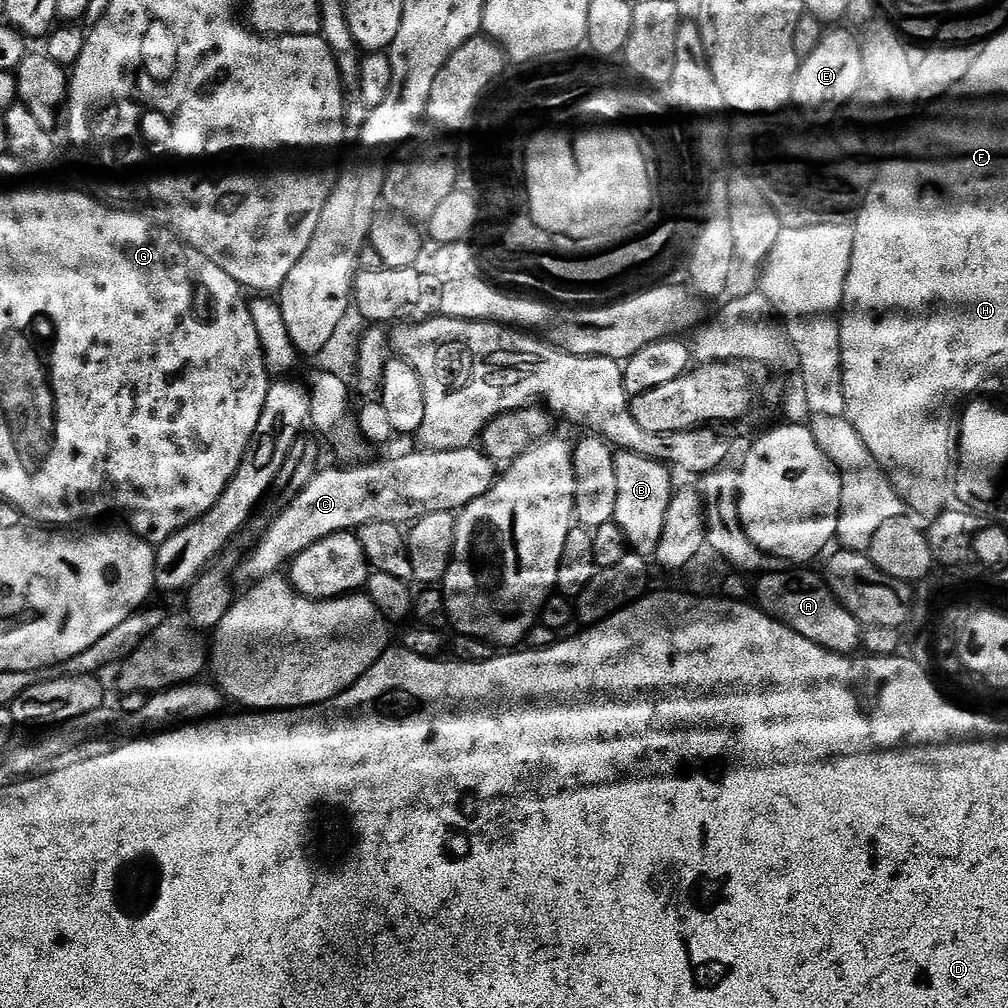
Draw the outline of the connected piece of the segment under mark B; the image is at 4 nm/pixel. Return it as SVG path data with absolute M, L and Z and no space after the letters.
M620 450L614 458L614 475L618 481L618 502L614 502L612 519L622 530L629 549L635 555L655 557L658 542L662 542L662 532L666 526L666 512L670 510L672 501L673 473L666 464L654 462L642 454Z

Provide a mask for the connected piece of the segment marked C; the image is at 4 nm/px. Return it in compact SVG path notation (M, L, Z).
M475 447L449 452L430 452L415 450L400 456L397 460L384 460L381 464L364 464L361 466L336 466L340 468L321 467L315 478L289 501L280 517L273 522L268 534L259 542L258 548L249 556L248 562L243 563L244 576L248 582L265 580L268 576L277 575L280 567L287 565L302 550L314 546L314 542L322 542L322 538L330 538L335 532L352 532L366 526L366 522L390 522L401 526L411 525L422 516L435 512L459 513L470 502L482 498L489 492L498 479L497 465Z

